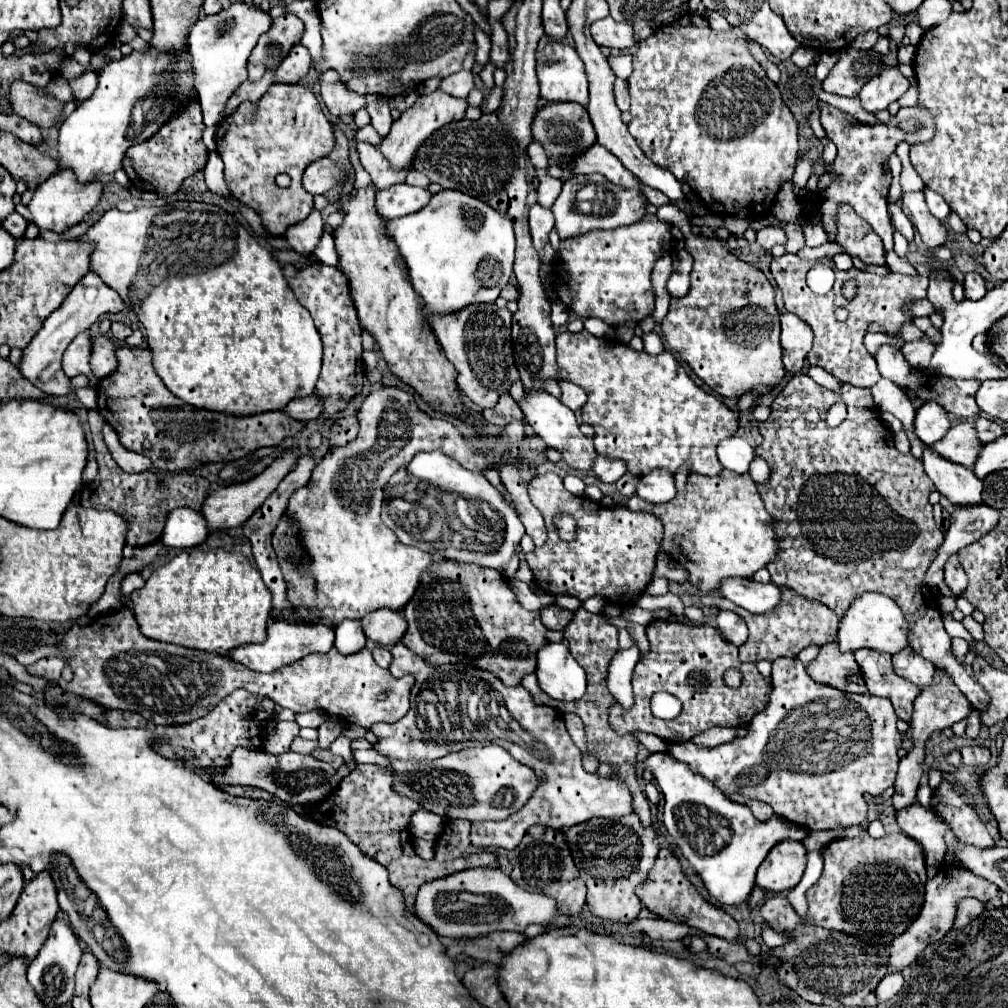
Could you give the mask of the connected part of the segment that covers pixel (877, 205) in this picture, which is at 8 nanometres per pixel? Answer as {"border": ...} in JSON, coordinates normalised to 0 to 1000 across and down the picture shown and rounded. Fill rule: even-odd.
{"border":[[[817,103],[813,109],[813,121],[819,129],[819,135],[829,143],[831,147],[831,155],[829,159],[821,165],[819,171],[829,171],[833,173],[833,179],[823,183],[817,192],[815,192],[815,202],[813,202],[813,210],[815,210],[815,222],[818,230],[821,232],[822,240],[828,240],[830,222],[829,210],[833,200],[843,202],[851,214],[855,214],[857,218],[861,218],[861,222],[865,222],[865,228],[875,236],[877,240],[877,248],[885,248],[885,234],[887,234],[887,224],[883,220],[883,212],[881,212],[881,187],[883,187],[883,167],[881,167],[881,155],[887,151],[889,143],[893,139],[899,139],[901,143],[905,141],[917,141],[925,137],[927,131],[927,119],[921,115],[921,111],[917,111],[917,107],[913,107],[911,103],[905,107],[893,107],[893,111],[889,115],[883,117],[883,123],[869,123],[869,125],[861,125],[861,123],[841,123],[841,113],[837,113],[835,109]],[[909,117],[913,121],[913,129],[911,131],[897,131],[895,127],[891,127],[891,121],[895,119],[903,119]]]}

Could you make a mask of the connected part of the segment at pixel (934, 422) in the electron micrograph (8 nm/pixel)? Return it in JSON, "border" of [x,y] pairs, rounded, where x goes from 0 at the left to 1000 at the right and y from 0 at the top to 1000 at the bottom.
{"border":[[[919,399],[911,405],[907,429],[917,440],[925,442],[927,438],[935,437],[942,425],[944,425],[944,421],[940,417],[940,409],[933,401]]]}

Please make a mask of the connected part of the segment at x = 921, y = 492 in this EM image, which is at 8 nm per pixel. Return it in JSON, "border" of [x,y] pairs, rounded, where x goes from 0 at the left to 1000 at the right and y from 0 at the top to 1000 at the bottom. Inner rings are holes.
{"border":[[[788,371],[764,405],[764,415],[752,421],[758,438],[750,442],[750,450],[764,462],[764,476],[752,482],[752,488],[760,506],[770,516],[768,524],[774,548],[770,556],[760,562],[766,577],[786,583],[802,595],[819,599],[829,611],[837,611],[847,593],[857,587],[883,591],[895,603],[903,619],[903,641],[927,661],[935,663],[962,698],[972,704],[970,698],[976,698],[980,690],[976,690],[976,685],[944,649],[942,631],[935,621],[935,605],[925,585],[917,579],[917,567],[929,554],[929,544],[935,542],[937,530],[933,524],[929,526],[925,500],[921,498],[923,488],[929,484],[919,472],[915,456],[889,446],[887,431],[877,425],[861,385],[835,381],[833,389],[825,389],[810,381],[802,371]],[[831,397],[839,399],[841,413],[833,423],[821,425],[817,411]]]}

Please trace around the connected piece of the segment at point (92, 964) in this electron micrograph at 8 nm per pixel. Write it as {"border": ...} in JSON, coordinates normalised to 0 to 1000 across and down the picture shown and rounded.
{"border":[[[85,942],[75,964],[75,988],[87,990],[87,982],[97,968],[97,952]]]}

